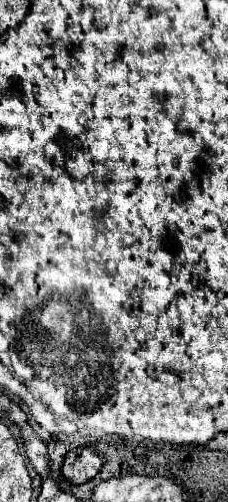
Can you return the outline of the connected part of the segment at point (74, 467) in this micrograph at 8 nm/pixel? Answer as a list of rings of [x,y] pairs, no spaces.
[[[78,447],[78,449],[72,449],[66,453],[60,473],[66,481],[80,485],[80,483],[90,481],[100,471],[102,463],[104,463],[104,459],[98,457],[90,447],[84,447],[84,449]]]

